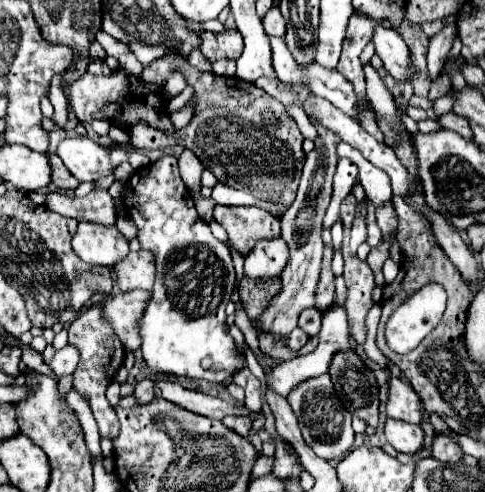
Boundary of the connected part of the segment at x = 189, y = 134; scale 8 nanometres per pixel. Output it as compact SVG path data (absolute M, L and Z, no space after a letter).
M169 54L167 58L159 58L145 66L141 78L145 84L163 84L171 70L179 70L193 88L191 102L195 102L195 114L191 122L171 134L154 133L154 128L147 123L138 123L129 128L131 144L137 148L167 148L173 144L187 146L221 184L251 192L281 206L289 206L295 200L305 152L301 148L303 136L295 120L285 112L285 106L255 84L239 78L199 72L190 66L187 57L180 54Z

